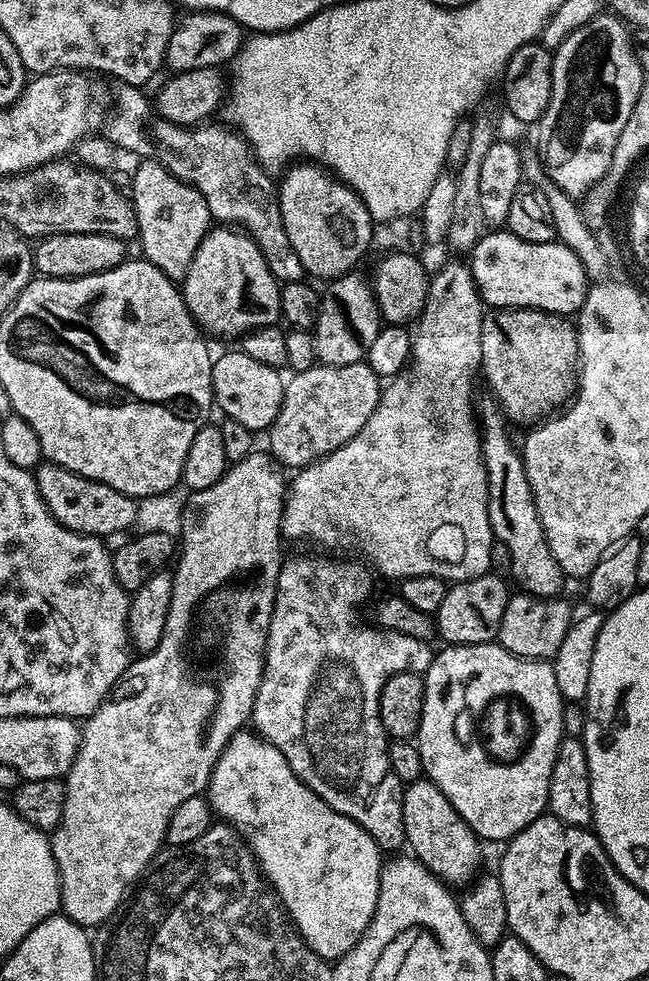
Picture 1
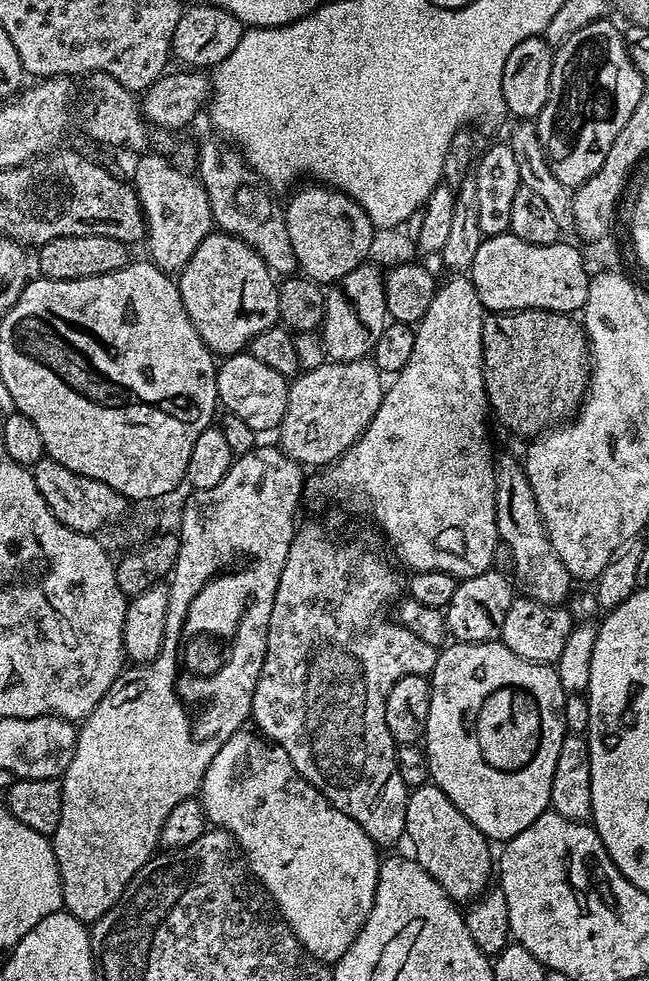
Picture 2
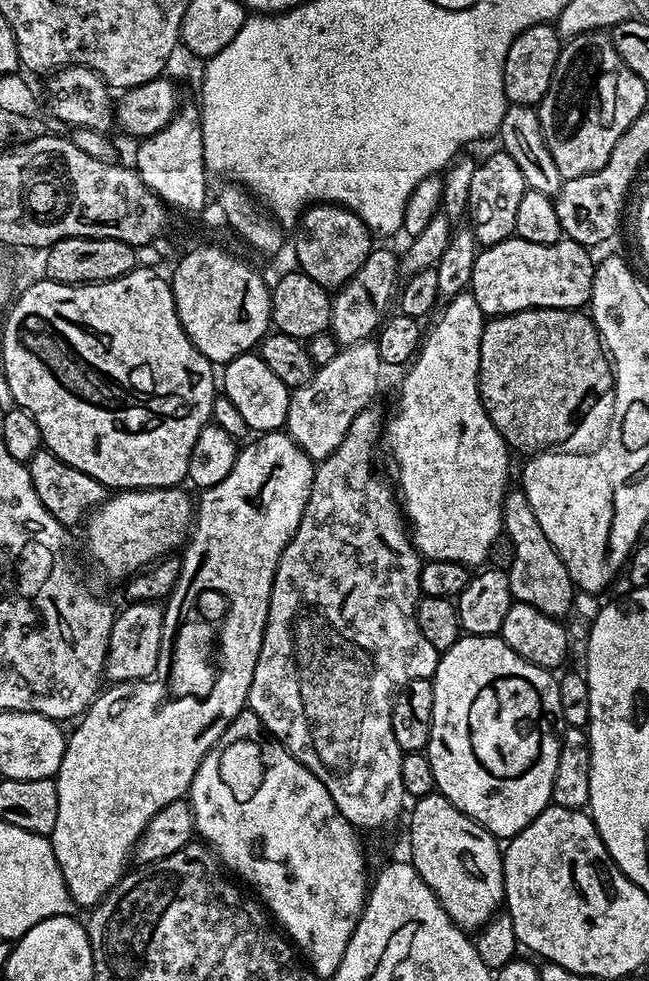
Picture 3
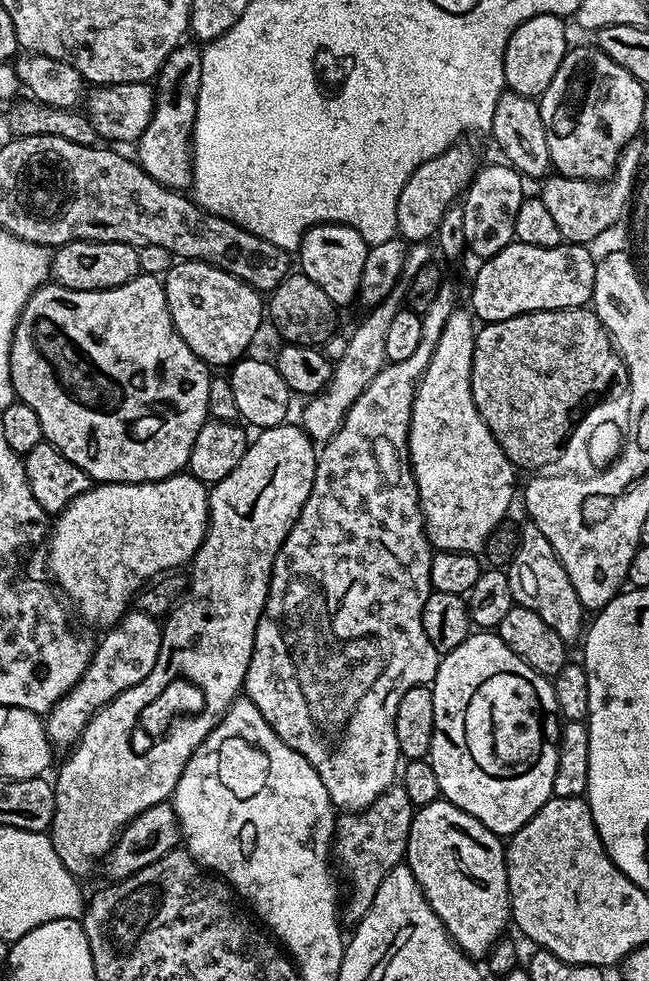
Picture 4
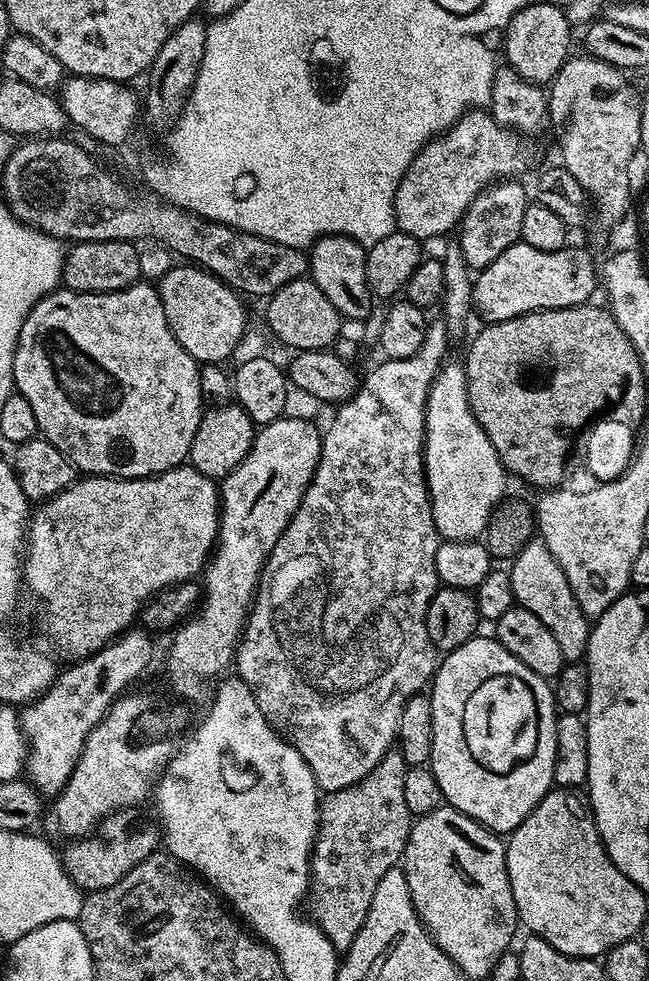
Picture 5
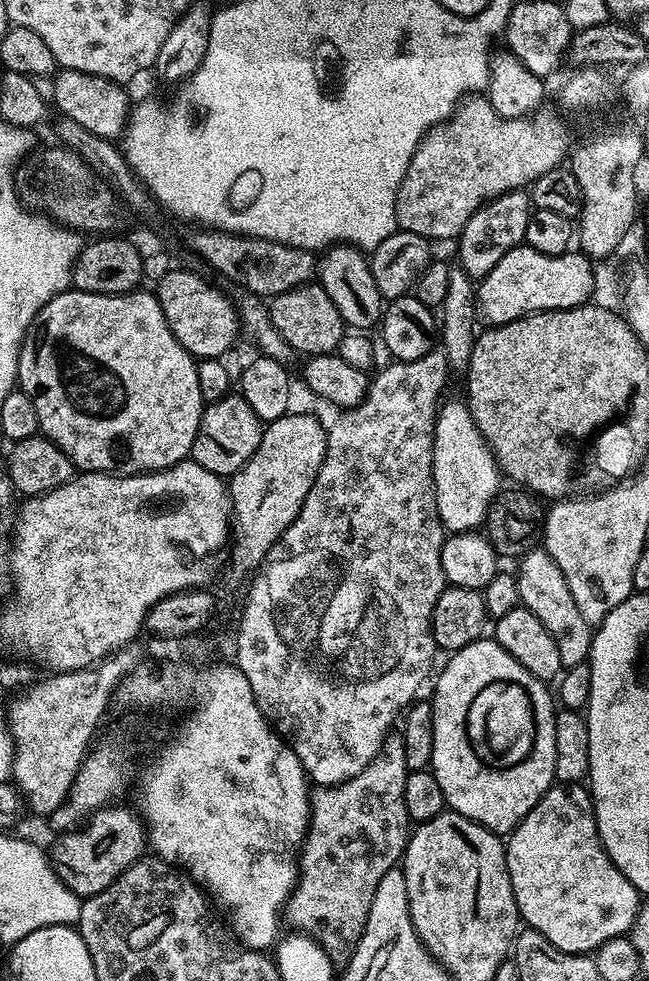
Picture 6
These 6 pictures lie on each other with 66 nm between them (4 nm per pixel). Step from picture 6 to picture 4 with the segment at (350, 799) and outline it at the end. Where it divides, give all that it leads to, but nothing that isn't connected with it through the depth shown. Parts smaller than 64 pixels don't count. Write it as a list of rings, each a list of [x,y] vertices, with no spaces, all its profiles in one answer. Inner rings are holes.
[[[399,786],[387,788],[381,796],[372,803],[369,808],[363,808],[361,812],[349,812],[341,815],[336,821],[336,835],[334,837],[334,860],[340,863],[344,876],[348,879],[346,884],[346,899],[342,904],[342,916],[349,925],[355,926],[370,910],[374,902],[374,894],[378,894],[378,886],[382,886],[382,878],[394,870],[405,859],[408,851],[408,835],[414,815],[414,805],[410,798],[406,798],[406,790]]]

